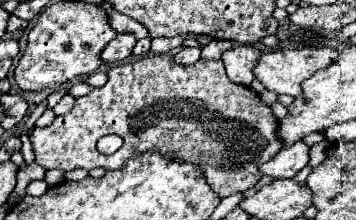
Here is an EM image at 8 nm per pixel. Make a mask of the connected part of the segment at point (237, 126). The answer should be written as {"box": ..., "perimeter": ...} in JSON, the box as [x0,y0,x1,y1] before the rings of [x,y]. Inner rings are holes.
{"box":[29,54,283,198],"perimeter":[[[171,54],[145,56],[133,64],[113,66],[109,70],[109,80],[103,88],[91,90],[87,96],[77,98],[75,106],[67,114],[55,116],[49,126],[33,128],[29,140],[35,152],[35,162],[45,170],[91,170],[95,166],[101,166],[105,170],[117,170],[125,164],[125,160],[139,156],[147,150],[159,150],[167,156],[179,156],[187,162],[199,164],[207,178],[207,184],[221,198],[253,188],[263,176],[259,170],[261,164],[271,160],[283,146],[277,136],[277,118],[273,116],[271,108],[263,104],[259,94],[251,88],[231,82],[225,74],[221,60],[199,60],[195,64],[181,66],[173,62]],[[105,134],[117,134],[125,140],[125,144],[113,156],[103,156],[95,148],[97,140]]]}

